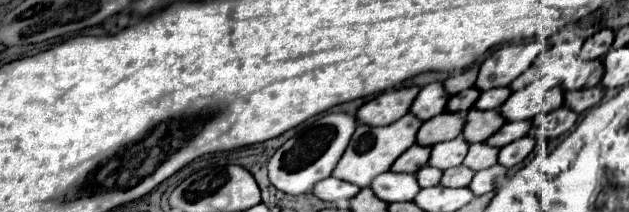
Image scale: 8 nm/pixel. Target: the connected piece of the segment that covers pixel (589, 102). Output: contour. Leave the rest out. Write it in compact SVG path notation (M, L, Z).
M602 86L582 88L582 90L576 90L576 92L574 92L574 102L572 102L572 100L568 100L568 92L566 92L566 94L564 94L564 106L568 106L570 110L574 110L574 112L580 114L580 112L596 106L596 104L600 102L602 94L604 94L604 88L602 88Z

